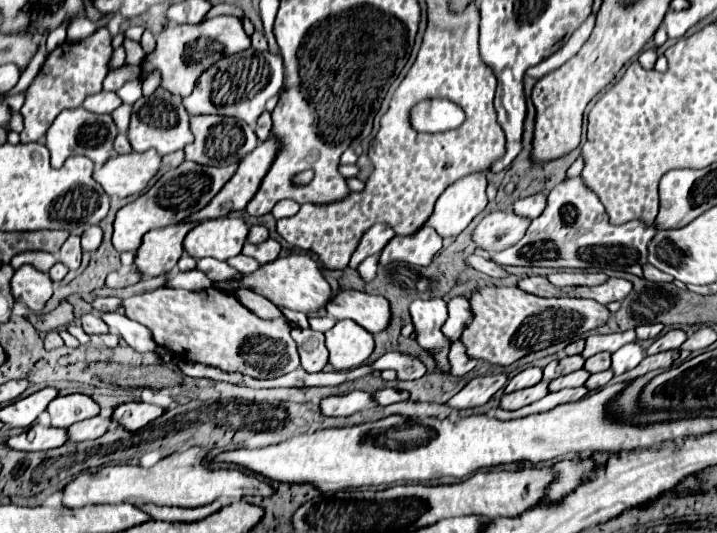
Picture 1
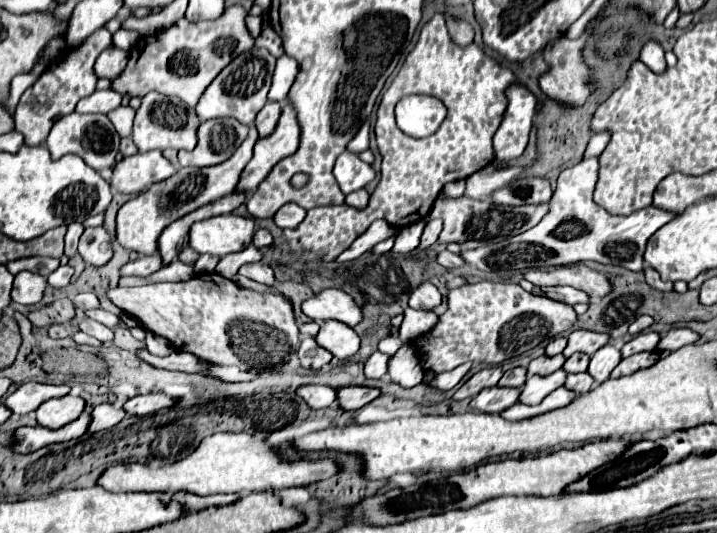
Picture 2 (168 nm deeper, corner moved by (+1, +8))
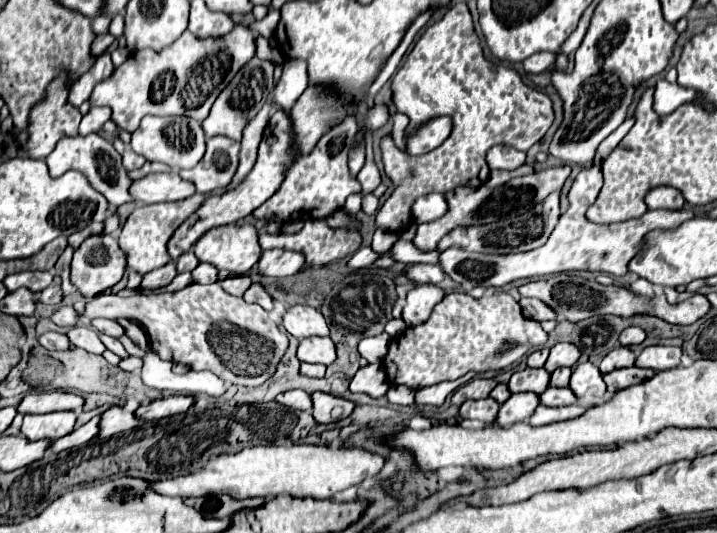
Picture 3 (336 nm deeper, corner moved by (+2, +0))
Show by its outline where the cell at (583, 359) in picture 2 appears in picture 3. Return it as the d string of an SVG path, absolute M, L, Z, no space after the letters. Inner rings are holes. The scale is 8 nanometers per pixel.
M568 367L556 369L556 371L552 373L552 377L550 377L550 385L552 385L552 387L568 387L570 375L572 375L572 369L568 369Z

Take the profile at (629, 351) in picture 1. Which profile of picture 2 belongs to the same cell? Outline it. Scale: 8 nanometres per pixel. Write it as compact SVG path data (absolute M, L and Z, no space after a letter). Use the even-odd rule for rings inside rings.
M605 345L601 347L595 355L591 355L591 363L589 363L589 373L593 375L593 379L597 383L603 383L609 379L609 373L619 365L621 361L621 351L613 345Z

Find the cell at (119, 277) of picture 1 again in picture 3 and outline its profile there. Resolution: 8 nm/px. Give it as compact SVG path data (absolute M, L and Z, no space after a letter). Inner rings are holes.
M170 261L170 263L164 265L162 269L154 269L152 273L146 273L146 277L142 279L140 289L142 289L142 291L162 289L162 287L166 287L176 275L178 275L178 273L176 273L176 261Z

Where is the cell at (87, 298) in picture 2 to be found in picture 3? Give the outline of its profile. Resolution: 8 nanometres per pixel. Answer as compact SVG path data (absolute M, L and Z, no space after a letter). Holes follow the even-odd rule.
M60 307L52 313L50 321L58 327L74 327L78 323L78 313L72 307Z

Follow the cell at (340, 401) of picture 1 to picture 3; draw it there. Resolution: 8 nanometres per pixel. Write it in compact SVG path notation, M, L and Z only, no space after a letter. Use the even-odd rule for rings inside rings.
M292 389L292 391L284 391L284 393L278 393L274 397L274 401L286 405L286 407L292 407L292 409L302 409L302 411L310 411L310 395L304 393L302 389Z

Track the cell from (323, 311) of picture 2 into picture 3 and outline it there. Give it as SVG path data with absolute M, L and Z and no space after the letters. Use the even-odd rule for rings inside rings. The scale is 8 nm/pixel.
M294 305L282 317L282 329L298 341L306 337L322 337L328 333L328 321L310 305Z

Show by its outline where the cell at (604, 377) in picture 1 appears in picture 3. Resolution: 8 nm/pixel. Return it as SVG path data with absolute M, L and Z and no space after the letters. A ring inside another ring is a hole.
M548 387L540 395L540 405L544 405L544 407L564 407L564 405L574 405L576 401L578 399L574 397L574 393L570 393L568 387L564 387L564 389Z

